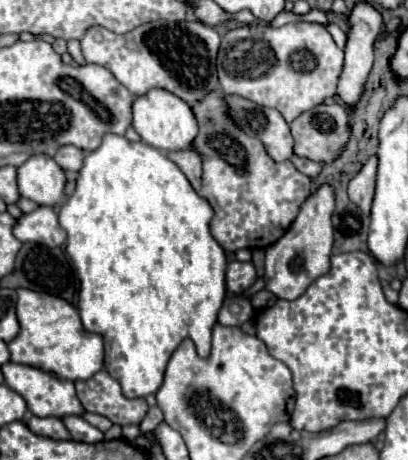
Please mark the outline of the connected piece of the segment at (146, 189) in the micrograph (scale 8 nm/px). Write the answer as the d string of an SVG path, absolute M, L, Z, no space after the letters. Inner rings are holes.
M106 134L102 138L102 144L84 154L84 164L78 172L76 178L76 188L72 192L70 198L66 198L66 202L60 208L58 220L60 226L66 230L68 234L68 242L66 242L66 252L72 258L76 270L78 270L78 278L80 278L80 294L78 294L78 310L80 310L80 318L82 324L88 332L100 334L104 338L104 350L106 350L106 358L104 358L104 368L110 376L114 376L120 386L122 386L122 394L126 398L144 398L148 394L156 394L156 390L162 384L162 376L164 376L164 368L168 358L172 356L172 352L178 348L178 344L184 338L192 338L196 344L196 350L202 358L206 358L210 354L210 342L212 342L212 326L218 320L218 310L224 302L226 296L226 254L220 248L220 244L212 238L210 234L210 220L214 216L214 210L210 208L208 200L198 196L194 192L194 188L190 186L188 178L182 174L182 170L170 160L166 158L166 154L162 154L160 150L148 146L146 142L130 142L124 136L118 134Z

